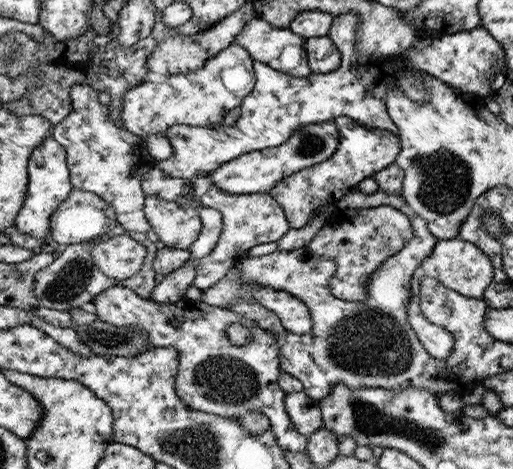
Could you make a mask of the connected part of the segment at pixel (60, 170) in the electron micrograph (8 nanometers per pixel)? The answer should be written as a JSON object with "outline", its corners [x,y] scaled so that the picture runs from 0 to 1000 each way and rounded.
{"outline":[[[97,290],[68,320],[60,337],[58,399],[49,439],[33,465],[35,486],[49,499],[64,499],[72,507],[97,512],[103,461],[146,403],[133,343],[133,320],[105,290]]]}

